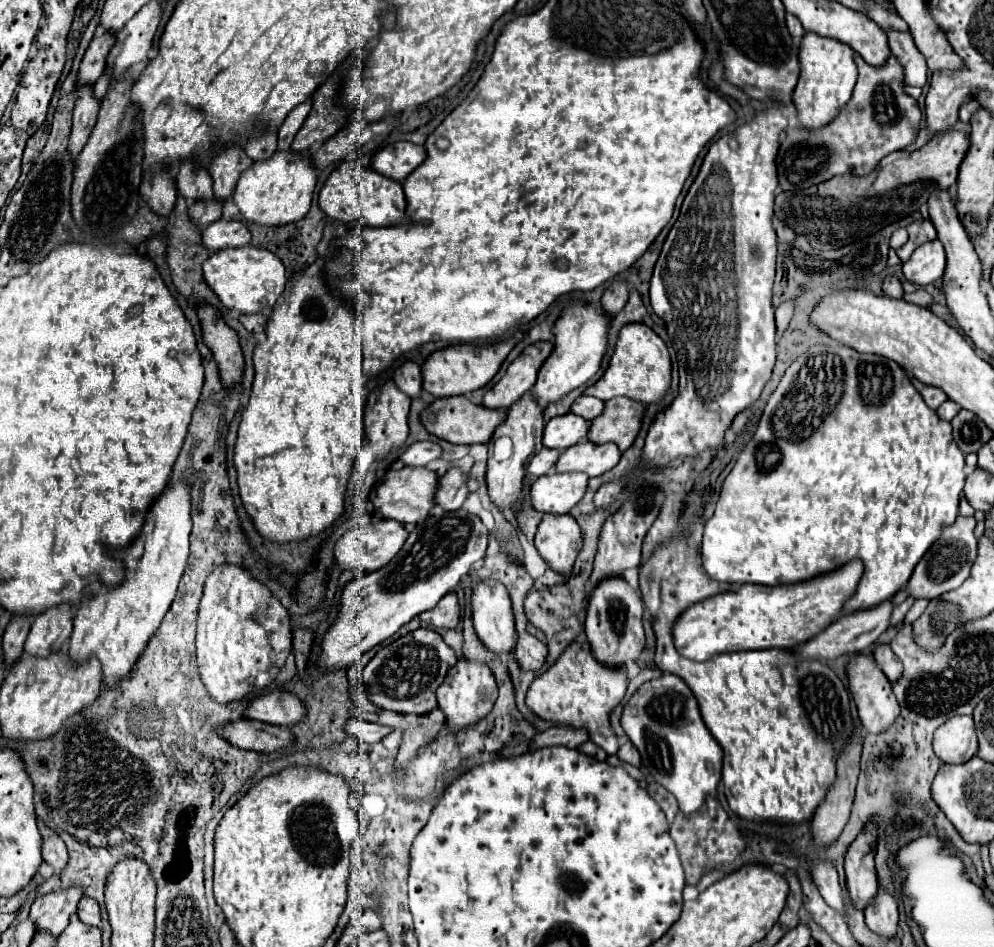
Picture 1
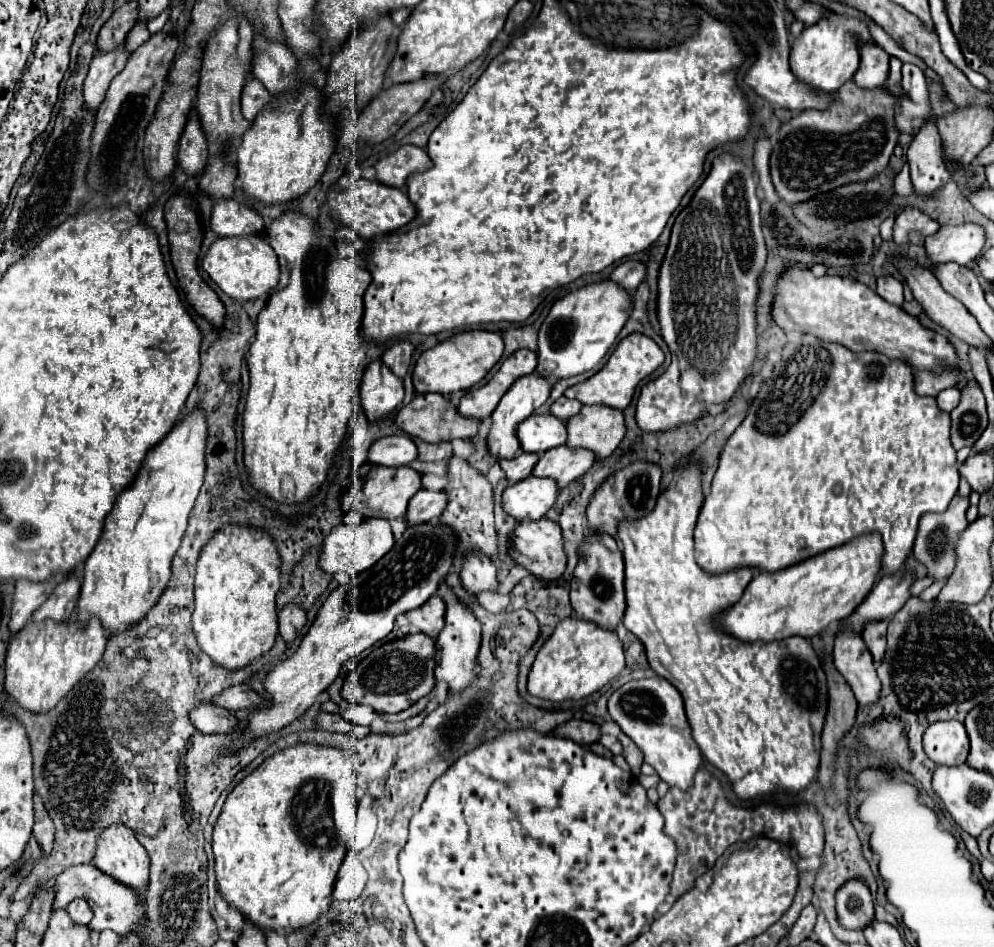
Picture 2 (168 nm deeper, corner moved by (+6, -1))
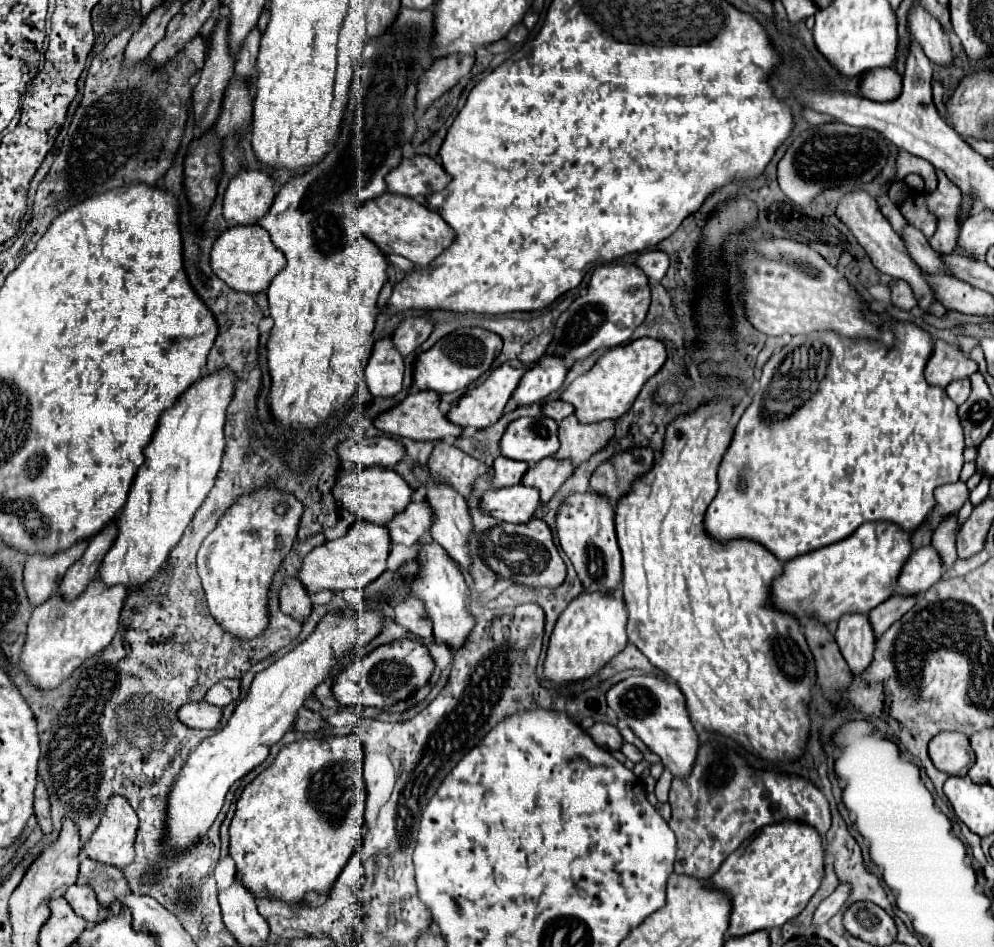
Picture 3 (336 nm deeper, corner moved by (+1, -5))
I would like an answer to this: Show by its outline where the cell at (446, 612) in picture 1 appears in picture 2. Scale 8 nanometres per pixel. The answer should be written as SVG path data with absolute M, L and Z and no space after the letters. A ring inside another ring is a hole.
M434 596L430 598L430 602L426 602L426 606L422 606L422 610L410 610L410 614L406 616L412 622L412 626L416 626L420 632L436 638L444 628L446 606L438 596Z

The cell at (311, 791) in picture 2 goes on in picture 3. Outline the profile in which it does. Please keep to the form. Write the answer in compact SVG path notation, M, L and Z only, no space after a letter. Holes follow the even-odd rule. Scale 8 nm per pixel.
M357 734L301 738L283 746L271 766L247 784L237 800L237 812L229 828L229 854L237 864L237 878L253 894L273 896L289 906L301 904L309 892L327 894L361 836L359 828L365 818L365 800L363 742Z

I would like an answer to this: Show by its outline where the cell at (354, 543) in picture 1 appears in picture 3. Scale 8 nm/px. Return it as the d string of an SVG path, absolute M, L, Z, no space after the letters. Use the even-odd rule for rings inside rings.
M357 520L345 536L313 548L305 556L297 578L309 594L319 590L339 592L351 588L365 588L385 572L389 548L391 548L391 538L385 526L369 524L367 520Z

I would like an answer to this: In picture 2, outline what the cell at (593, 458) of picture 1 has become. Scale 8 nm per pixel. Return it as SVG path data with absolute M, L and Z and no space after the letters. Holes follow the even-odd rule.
M556 446L540 456L534 476L548 476L558 482L560 488L566 488L568 482L578 480L596 464L596 456L590 450L570 448L570 446Z

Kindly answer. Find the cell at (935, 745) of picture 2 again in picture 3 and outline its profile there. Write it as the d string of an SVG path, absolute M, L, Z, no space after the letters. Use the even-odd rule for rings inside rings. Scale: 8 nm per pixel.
M939 732L929 742L929 756L937 770L947 776L967 776L973 750L969 738L961 732Z

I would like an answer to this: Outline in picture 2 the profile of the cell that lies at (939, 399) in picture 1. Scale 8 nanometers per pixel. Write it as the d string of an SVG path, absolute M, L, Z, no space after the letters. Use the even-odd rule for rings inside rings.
M916 372L914 374L914 392L918 396L930 396L936 398L942 390L952 388L958 380L958 372L946 372L946 374L930 374L930 372Z

